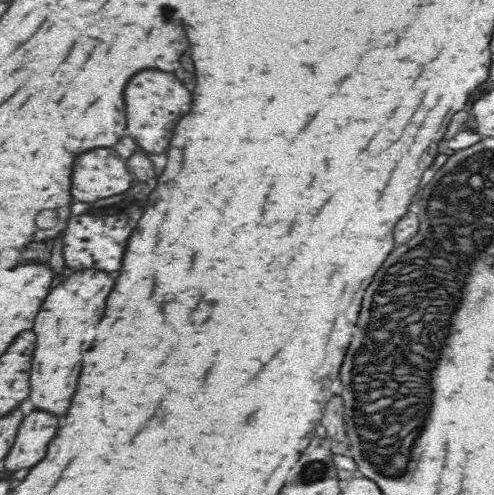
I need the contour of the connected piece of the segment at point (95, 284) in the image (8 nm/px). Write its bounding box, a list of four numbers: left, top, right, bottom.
[30,270,114,416]

